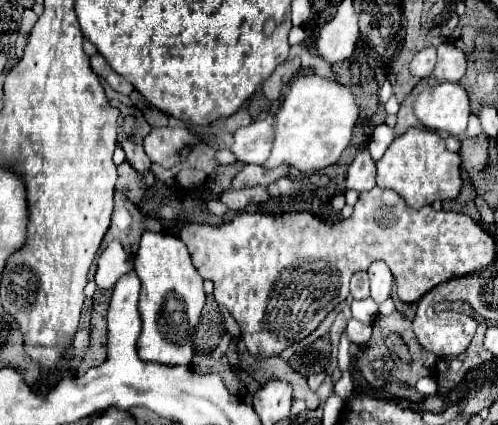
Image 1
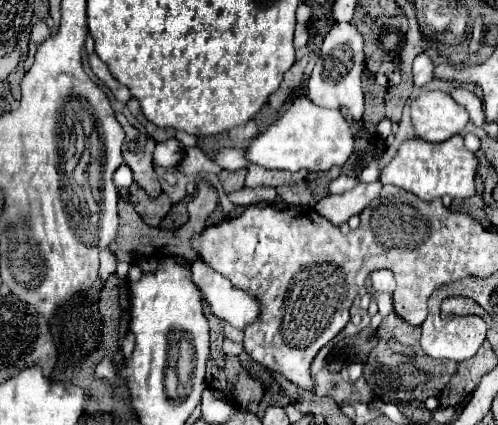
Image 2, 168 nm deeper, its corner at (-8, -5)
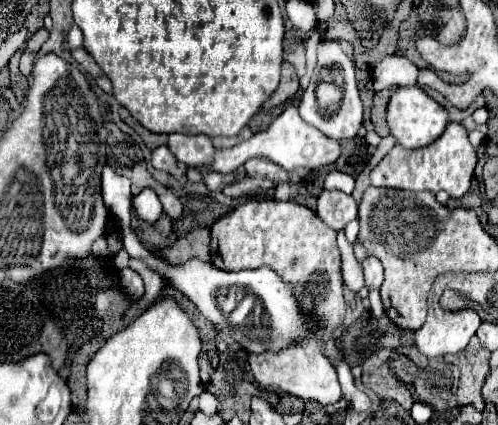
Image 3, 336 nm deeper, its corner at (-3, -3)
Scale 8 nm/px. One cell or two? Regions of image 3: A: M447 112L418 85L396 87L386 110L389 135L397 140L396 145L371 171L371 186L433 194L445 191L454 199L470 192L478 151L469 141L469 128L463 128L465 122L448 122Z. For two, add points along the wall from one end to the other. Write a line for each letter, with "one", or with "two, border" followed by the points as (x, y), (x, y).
A: two, border (448, 122), (442, 134), (427, 145), (414, 149), (407, 149), (401, 145), (396, 145)

